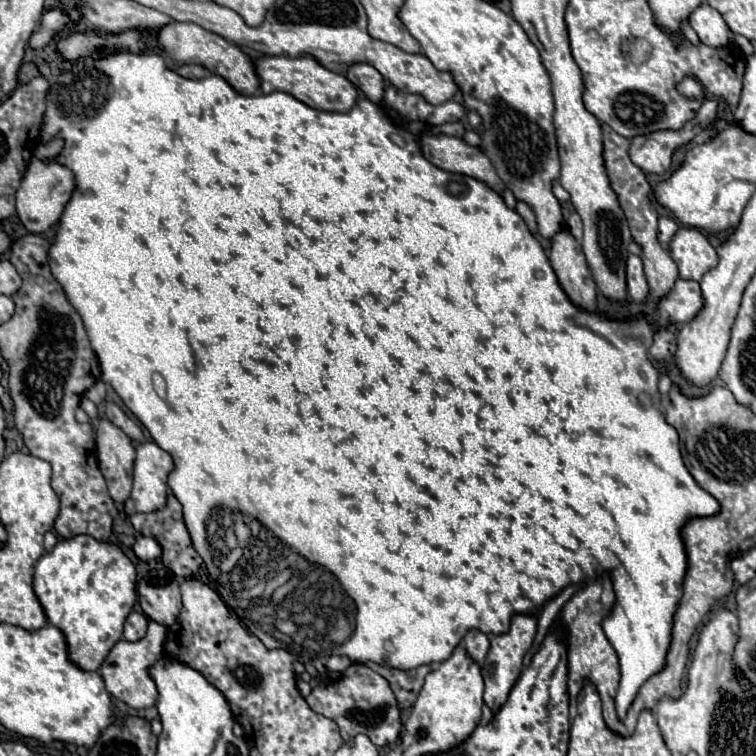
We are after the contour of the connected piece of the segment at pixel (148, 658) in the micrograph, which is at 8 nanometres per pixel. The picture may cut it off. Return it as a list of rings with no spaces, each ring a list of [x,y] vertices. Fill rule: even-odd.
[[[150,621],[150,627],[146,631],[146,639],[140,641],[118,641],[112,651],[108,653],[108,657],[104,659],[104,663],[100,665],[100,675],[106,683],[106,689],[110,695],[114,695],[116,699],[124,701],[128,707],[132,709],[148,709],[156,703],[158,691],[154,687],[154,681],[148,675],[148,667],[152,665],[152,661],[158,659],[158,653],[164,651],[164,641],[166,641],[166,627]]]

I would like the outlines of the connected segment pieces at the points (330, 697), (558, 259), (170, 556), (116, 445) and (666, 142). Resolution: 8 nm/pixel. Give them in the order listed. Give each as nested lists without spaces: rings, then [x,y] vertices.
[[[352,663],[342,673],[342,677],[338,677],[330,685],[312,689],[312,693],[306,697],[306,703],[310,705],[312,711],[334,721],[340,727],[344,741],[350,741],[354,739],[354,735],[364,733],[372,739],[376,747],[384,747],[392,745],[402,731],[400,707],[388,681],[362,663]]]
[[[560,231],[552,239],[550,265],[558,277],[560,287],[576,307],[590,313],[598,311],[596,283],[590,275],[580,243],[568,231]]]
[[[170,493],[168,495],[168,503],[162,511],[154,511],[154,513],[148,513],[146,517],[130,517],[134,529],[140,533],[140,535],[146,535],[146,537],[154,537],[160,547],[162,547],[162,563],[174,571],[174,575],[178,577],[194,577],[202,565],[202,557],[196,553],[196,549],[192,547],[192,541],[190,541],[190,535],[186,531],[186,525],[184,525],[184,519],[182,519],[182,505],[178,503],[178,499]]]
[[[108,419],[96,425],[98,467],[106,479],[108,493],[114,501],[126,501],[132,491],[132,467],[136,459],[134,443]]]
[[[717,100],[704,102],[694,119],[680,131],[654,131],[648,135],[638,135],[630,139],[628,155],[634,165],[638,165],[646,173],[664,173],[670,167],[672,153],[692,140],[702,129],[710,124],[718,111]]]

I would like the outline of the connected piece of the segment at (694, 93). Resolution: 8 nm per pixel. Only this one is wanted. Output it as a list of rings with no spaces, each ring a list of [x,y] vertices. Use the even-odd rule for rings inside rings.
[[[684,77],[678,85],[676,85],[676,89],[686,97],[686,99],[702,99],[704,97],[704,87],[702,87],[702,83],[698,81],[698,79],[694,79],[694,77]]]

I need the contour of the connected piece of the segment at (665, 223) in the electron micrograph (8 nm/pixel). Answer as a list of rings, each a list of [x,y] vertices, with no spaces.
[[[660,217],[660,221],[658,221],[658,235],[656,237],[658,237],[658,241],[662,245],[668,245],[672,241],[672,237],[674,237],[676,231],[678,231],[678,225],[676,225],[674,219]]]

